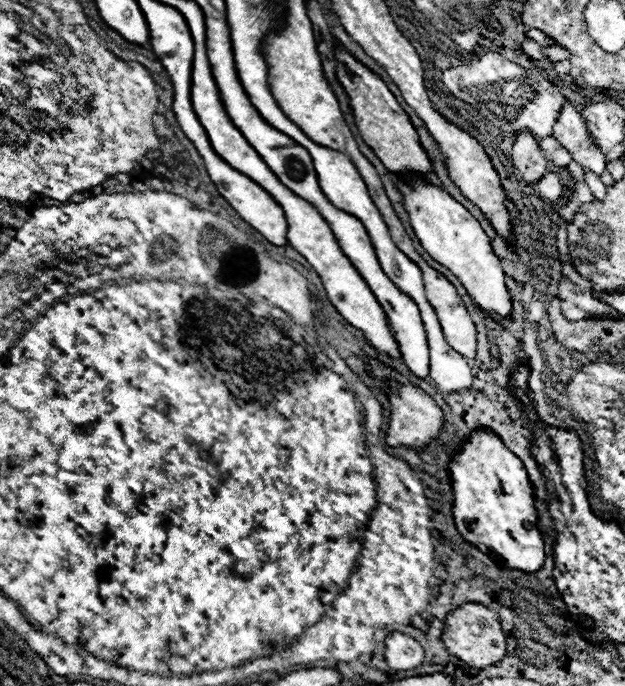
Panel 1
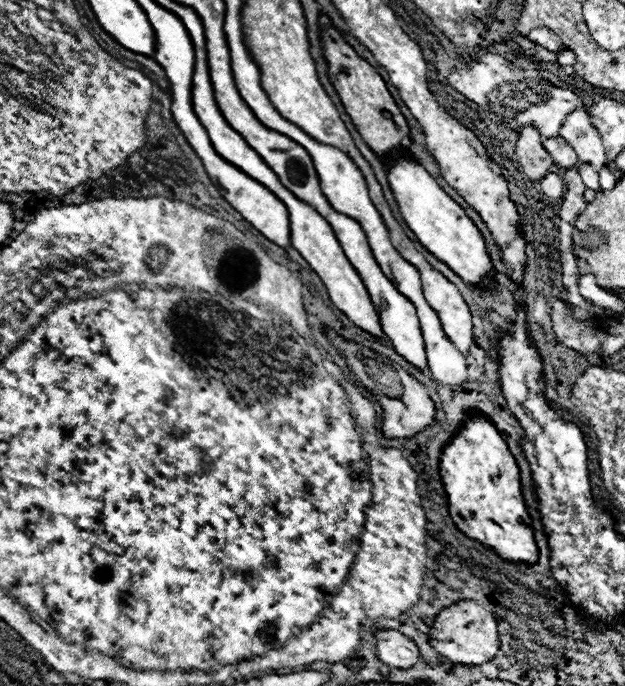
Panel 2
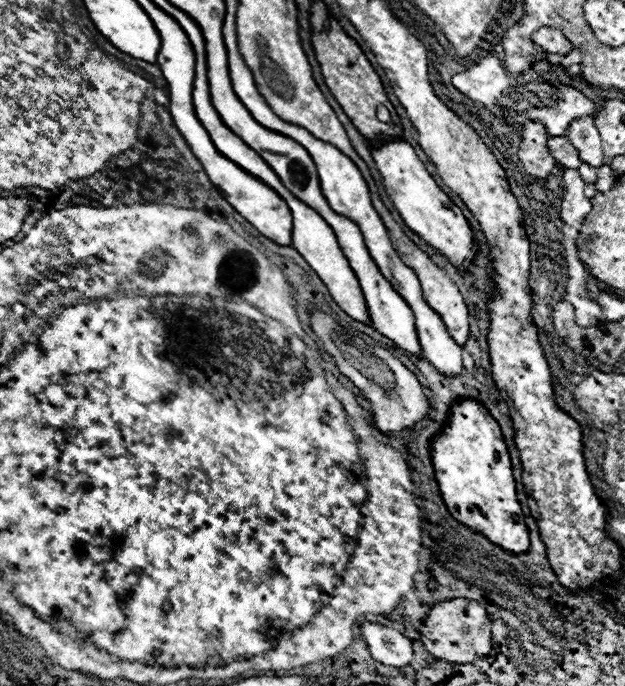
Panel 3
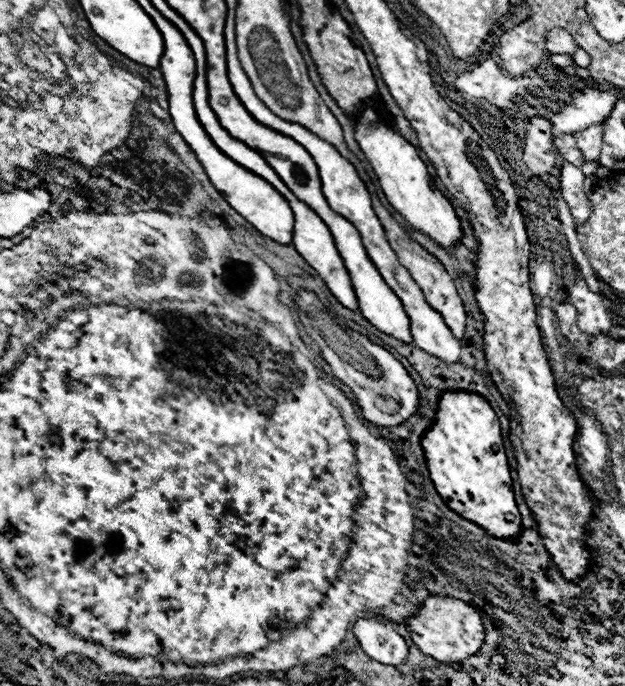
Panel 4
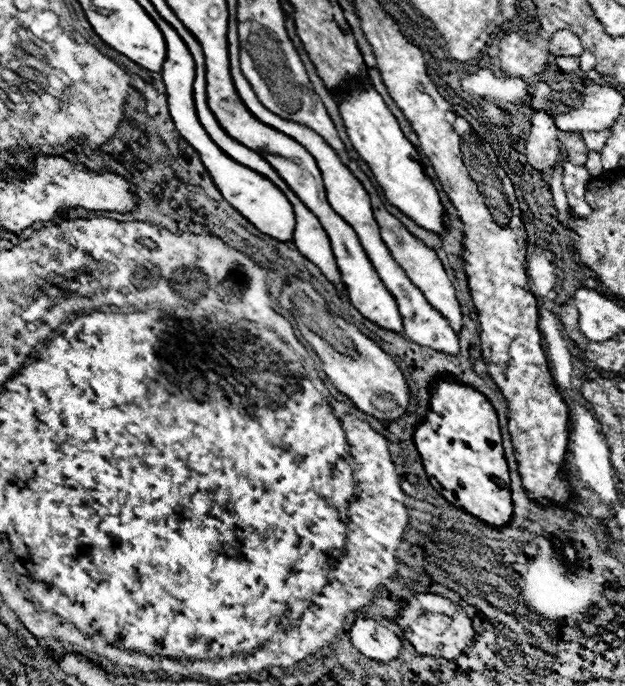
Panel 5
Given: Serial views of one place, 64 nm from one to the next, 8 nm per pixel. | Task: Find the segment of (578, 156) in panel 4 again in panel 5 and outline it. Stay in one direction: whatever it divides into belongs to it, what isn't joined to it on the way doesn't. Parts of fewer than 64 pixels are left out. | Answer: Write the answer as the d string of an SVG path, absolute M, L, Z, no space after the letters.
M560 132L558 142L560 142L560 148L566 152L568 162L578 164L578 166L586 164L588 154L584 152L584 142L580 140L578 132Z

